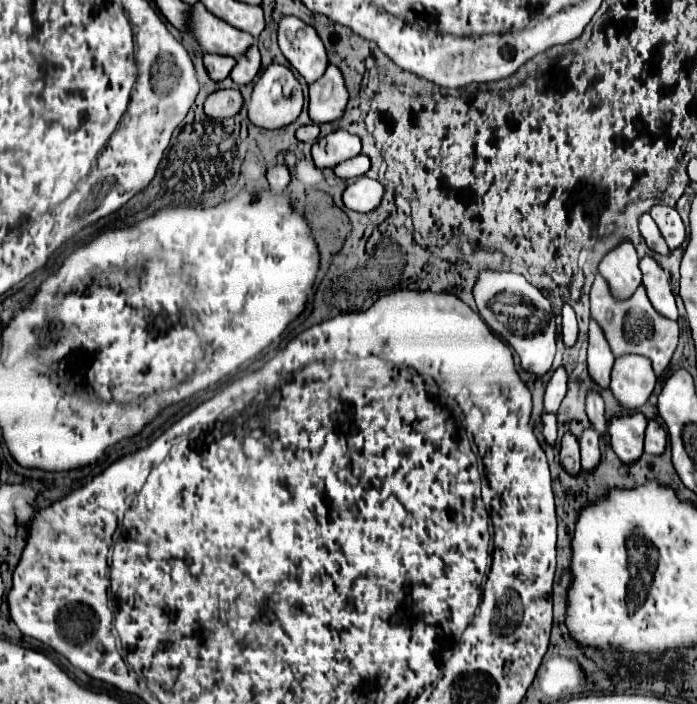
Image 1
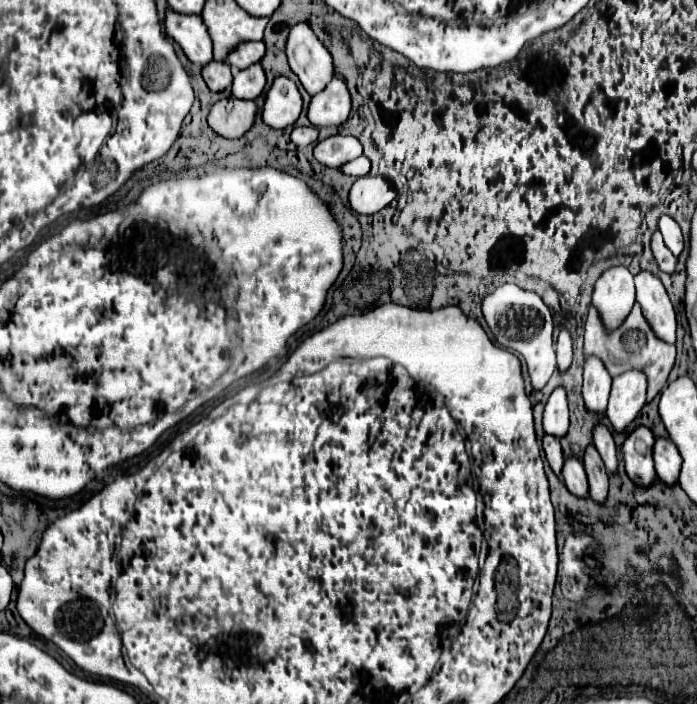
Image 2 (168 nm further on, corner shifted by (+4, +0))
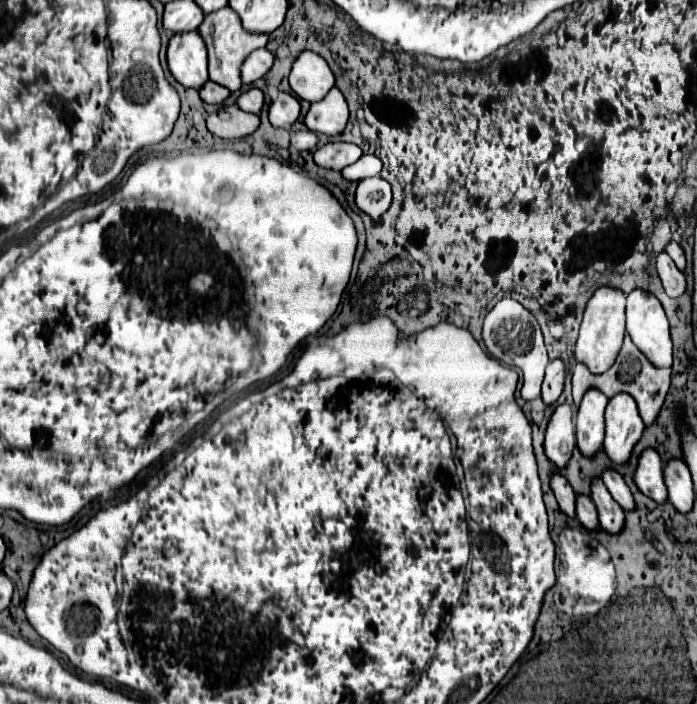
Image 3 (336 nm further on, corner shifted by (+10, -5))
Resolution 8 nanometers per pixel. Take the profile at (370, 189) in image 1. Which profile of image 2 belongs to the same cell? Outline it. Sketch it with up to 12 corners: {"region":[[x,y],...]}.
{"region":[[382,176],[358,178],[350,206],[376,214],[396,198]]}

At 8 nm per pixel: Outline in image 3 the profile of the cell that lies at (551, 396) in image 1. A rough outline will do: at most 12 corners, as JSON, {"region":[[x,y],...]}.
{"region":[[568,403],[548,421],[544,451],[556,469],[568,463],[576,437]]}

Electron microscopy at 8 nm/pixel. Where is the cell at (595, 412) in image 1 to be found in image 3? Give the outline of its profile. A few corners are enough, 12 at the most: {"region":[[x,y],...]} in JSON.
{"region":[[604,469],[602,481],[622,509],[632,509],[632,493],[622,475]]}

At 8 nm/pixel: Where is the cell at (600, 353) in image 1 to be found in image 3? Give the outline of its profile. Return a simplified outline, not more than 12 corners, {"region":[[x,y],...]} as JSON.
{"region":[[590,387],[576,413],[576,441],[594,455],[608,397]]}

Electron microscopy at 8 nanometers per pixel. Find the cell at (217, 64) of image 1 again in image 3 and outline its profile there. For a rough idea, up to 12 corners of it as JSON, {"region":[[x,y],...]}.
{"region":[[206,81],[200,87],[200,97],[206,103],[222,103],[228,89]]}

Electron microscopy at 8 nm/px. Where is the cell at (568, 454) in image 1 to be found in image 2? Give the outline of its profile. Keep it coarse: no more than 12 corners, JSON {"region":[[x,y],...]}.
{"region":[[568,458],[562,470],[566,488],[588,498],[584,466]]}

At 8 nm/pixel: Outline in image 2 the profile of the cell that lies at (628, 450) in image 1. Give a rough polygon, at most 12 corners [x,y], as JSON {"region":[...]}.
{"region":[[638,426],[624,442],[624,468],[638,486],[650,486],[654,434]]}

